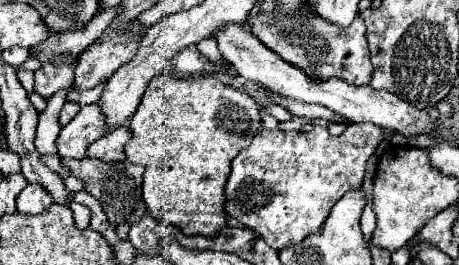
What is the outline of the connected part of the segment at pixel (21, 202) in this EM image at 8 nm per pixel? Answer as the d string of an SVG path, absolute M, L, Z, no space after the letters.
M27 184L27 188L17 196L17 210L21 214L39 214L53 204L51 196L43 192L37 184Z

